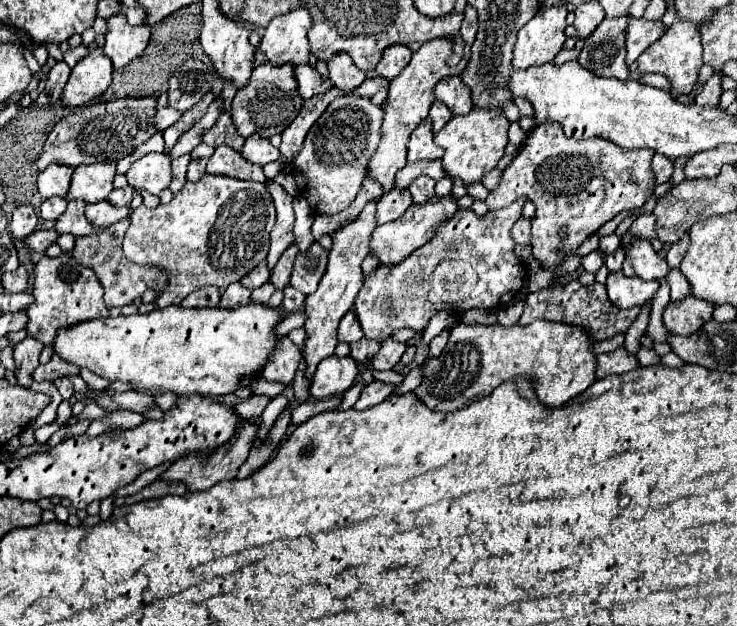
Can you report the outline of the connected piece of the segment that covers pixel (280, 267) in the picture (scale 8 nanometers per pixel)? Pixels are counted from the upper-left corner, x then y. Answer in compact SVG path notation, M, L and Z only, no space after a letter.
M293 242L279 258L279 262L273 266L271 270L271 284L277 286L279 290L283 290L285 286L289 286L289 274L291 274L291 268L293 268L293 262L295 262L295 256L297 256L299 248L297 248L297 242Z

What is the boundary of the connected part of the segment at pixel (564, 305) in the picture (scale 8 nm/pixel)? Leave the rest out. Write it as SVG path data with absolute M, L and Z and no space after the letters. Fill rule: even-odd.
M573 280L573 282L567 282L565 286L555 284L555 286L543 288L539 292L531 292L525 298L525 310L521 314L519 324L529 324L529 322L533 322L537 318L575 324L575 326L581 326L587 332L591 332L591 336L599 342L599 340L607 340L607 338L611 338L615 334L627 332L627 328L637 318L639 310L641 310L639 306L629 308L629 310L613 306L613 302L609 302L609 298L607 298L605 286L599 284L599 282L593 282L591 286L583 286L583 284L579 284L579 280ZM543 292L549 292L547 298L543 298Z

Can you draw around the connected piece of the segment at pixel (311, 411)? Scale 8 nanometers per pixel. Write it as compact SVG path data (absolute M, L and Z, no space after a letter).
M333 396L333 398L327 398L327 400L315 400L315 402L303 402L299 404L295 410L293 410L293 418L291 422L297 426L303 422L303 418L311 418L323 410L335 410L339 404L341 404L343 396Z

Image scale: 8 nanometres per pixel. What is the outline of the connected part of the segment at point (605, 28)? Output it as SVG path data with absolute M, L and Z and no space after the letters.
M629 16L605 18L597 30L585 40L579 52L579 64L597 76L625 80L629 68L625 66L625 32Z

